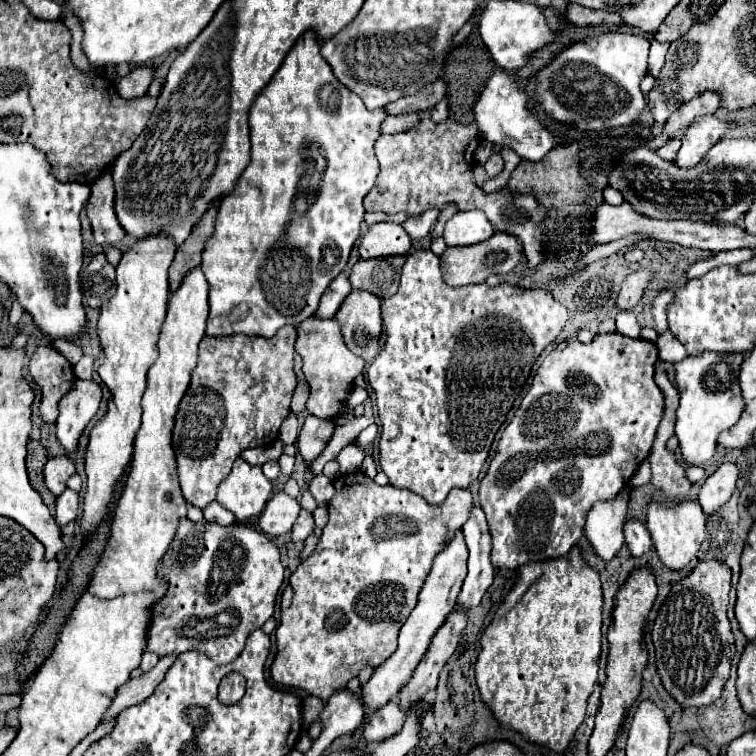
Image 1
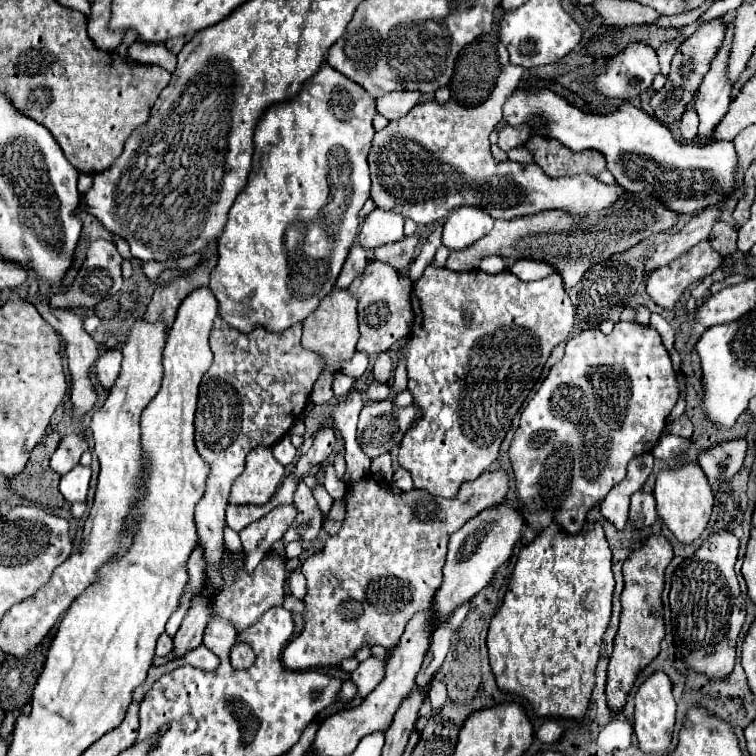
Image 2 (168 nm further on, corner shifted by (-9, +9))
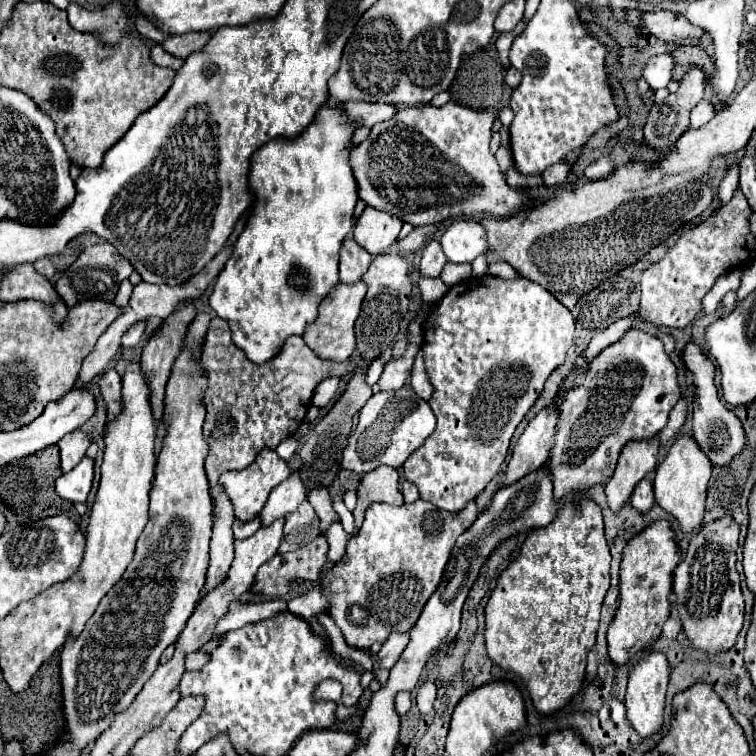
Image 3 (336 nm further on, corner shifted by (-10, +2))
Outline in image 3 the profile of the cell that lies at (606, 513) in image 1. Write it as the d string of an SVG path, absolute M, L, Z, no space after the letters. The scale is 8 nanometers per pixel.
M658 438L646 440L642 444L630 444L626 452L618 458L618 468L614 472L614 480L606 484L608 506L612 512L620 512L622 506L630 500L636 484L656 468L658 462Z

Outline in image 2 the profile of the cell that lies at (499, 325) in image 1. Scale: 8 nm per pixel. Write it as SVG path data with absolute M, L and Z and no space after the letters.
M433 265L413 283L411 303L415 321L411 339L399 349L399 359L407 359L409 391L423 415L417 425L405 433L397 459L399 465L411 473L417 489L453 499L461 483L477 479L497 459L499 445L525 397L537 385L547 357L553 347L565 341L573 331L575 307L559 275L525 283L511 271L497 275L487 275L481 269L459 273Z

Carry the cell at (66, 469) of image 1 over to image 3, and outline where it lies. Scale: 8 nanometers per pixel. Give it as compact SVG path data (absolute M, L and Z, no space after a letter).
M74 430L74 432L66 434L58 442L62 472L70 472L84 458L88 446L90 446L90 440L88 440L88 436L82 430Z

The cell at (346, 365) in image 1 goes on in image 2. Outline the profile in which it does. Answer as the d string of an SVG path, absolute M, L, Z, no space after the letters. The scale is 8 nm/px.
M333 289L329 295L325 295L319 303L319 307L303 321L303 347L311 349L319 355L323 355L327 359L327 367L321 373L321 377L317 379L313 391L311 391L311 403L313 405L321 405L331 401L333 391L331 391L331 381L333 381L333 373L335 367L345 361L351 359L355 353L355 345L359 339L359 329L357 329L357 299L349 293L349 289Z

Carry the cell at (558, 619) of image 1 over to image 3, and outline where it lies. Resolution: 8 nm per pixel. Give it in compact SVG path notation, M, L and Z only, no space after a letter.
M590 500L564 504L548 526L530 532L520 556L500 574L486 604L486 650L490 660L524 682L534 708L542 714L564 708L584 686L586 656L596 644L600 610L610 588L610 560L600 508Z

